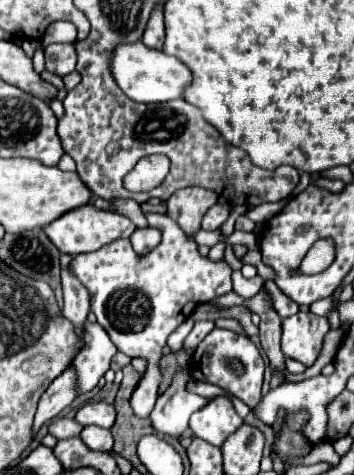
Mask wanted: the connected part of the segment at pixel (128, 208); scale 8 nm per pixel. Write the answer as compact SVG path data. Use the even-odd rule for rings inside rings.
M101 197L95 199L95 207L99 209L113 209L125 217L129 217L137 227L145 227L147 221L145 221L145 215L143 215L143 209L141 205L135 201L135 199L125 199L125 201L105 201Z

